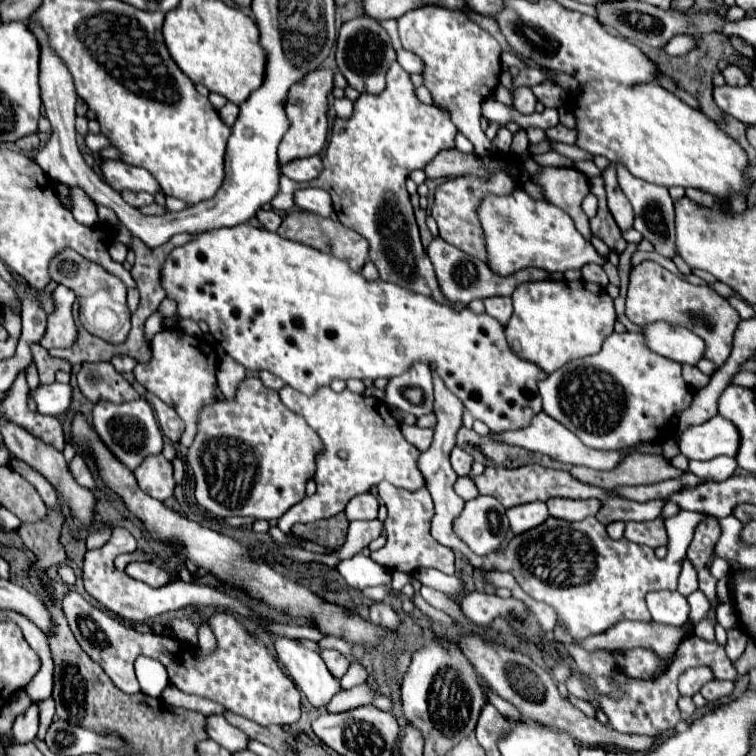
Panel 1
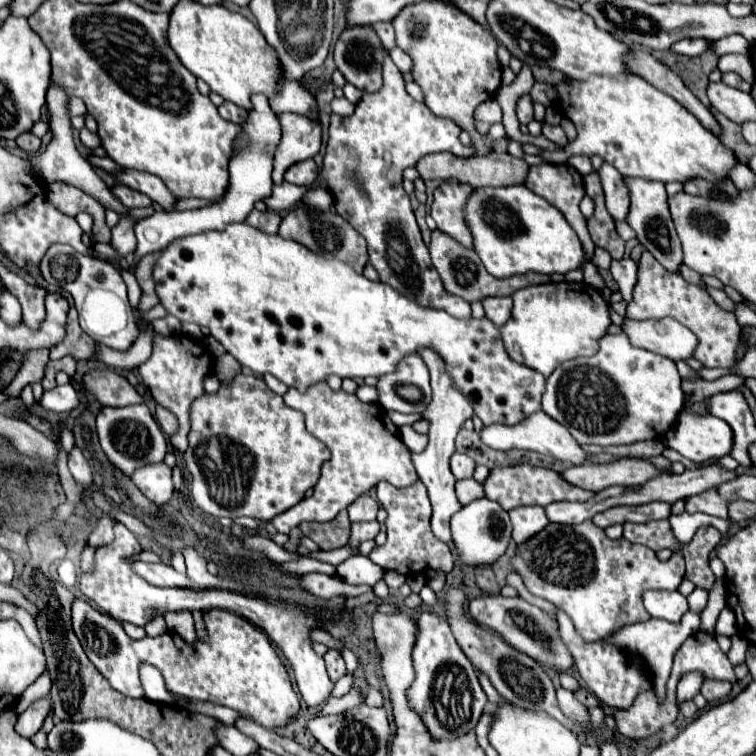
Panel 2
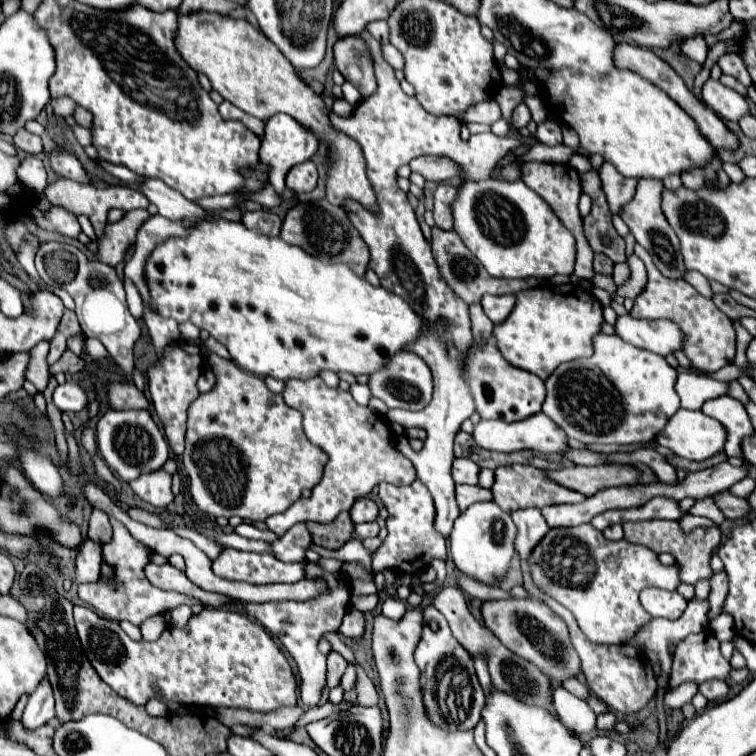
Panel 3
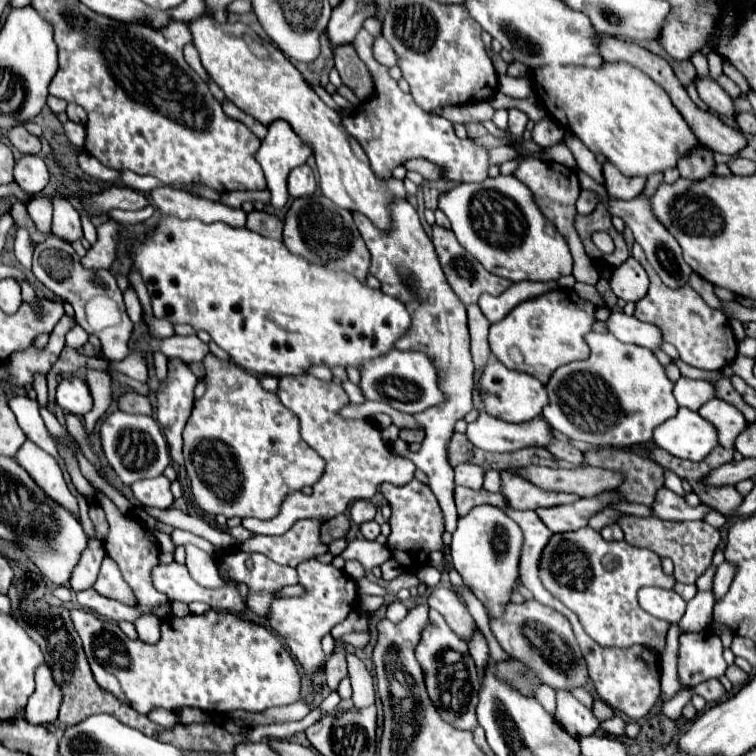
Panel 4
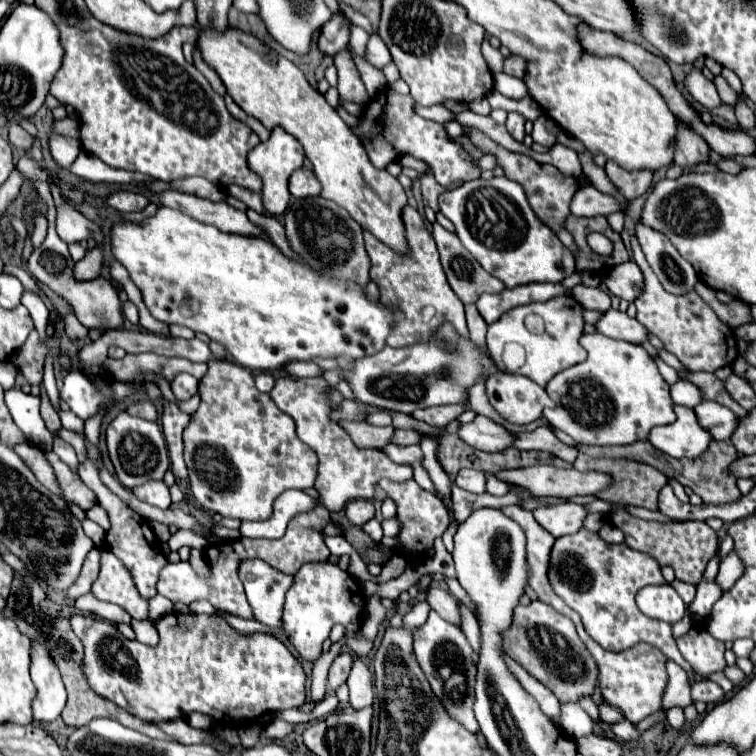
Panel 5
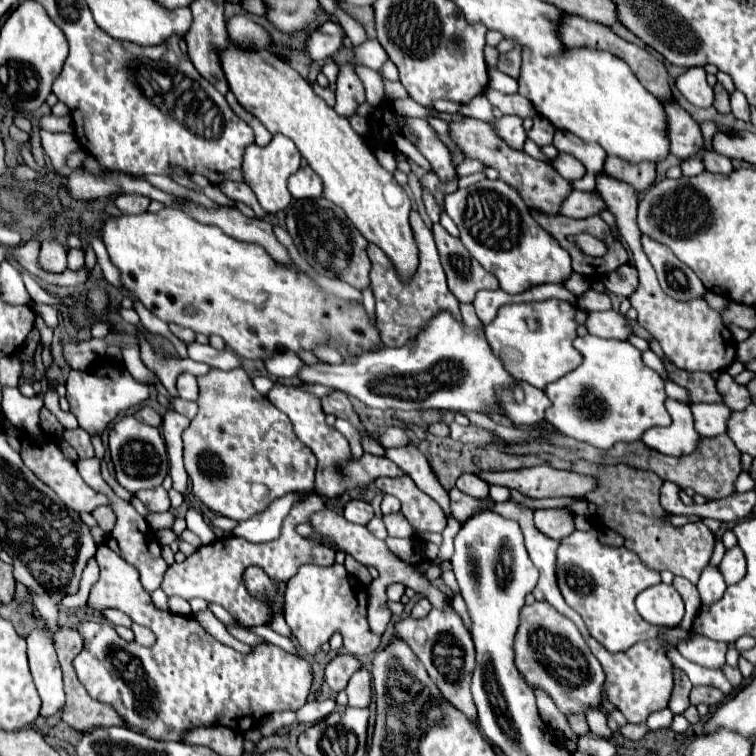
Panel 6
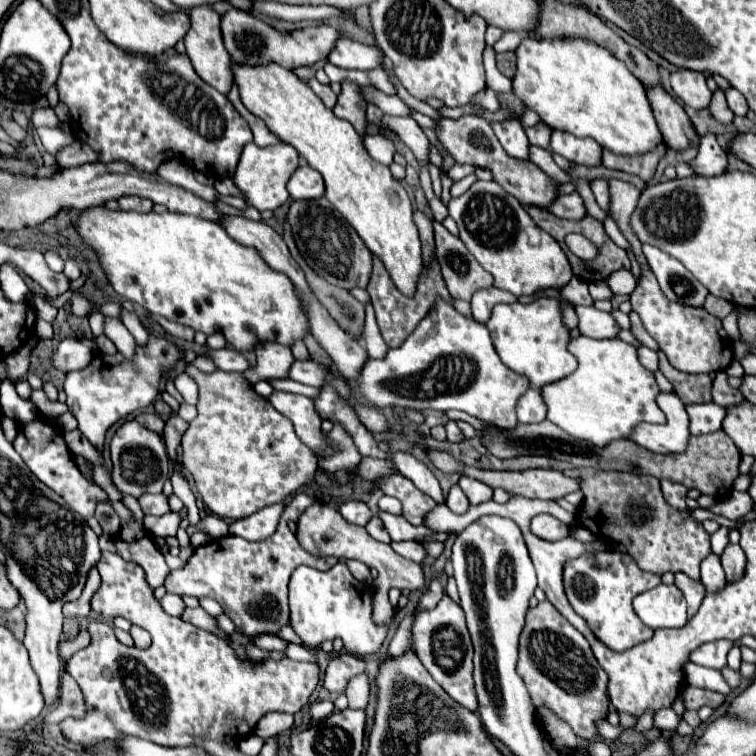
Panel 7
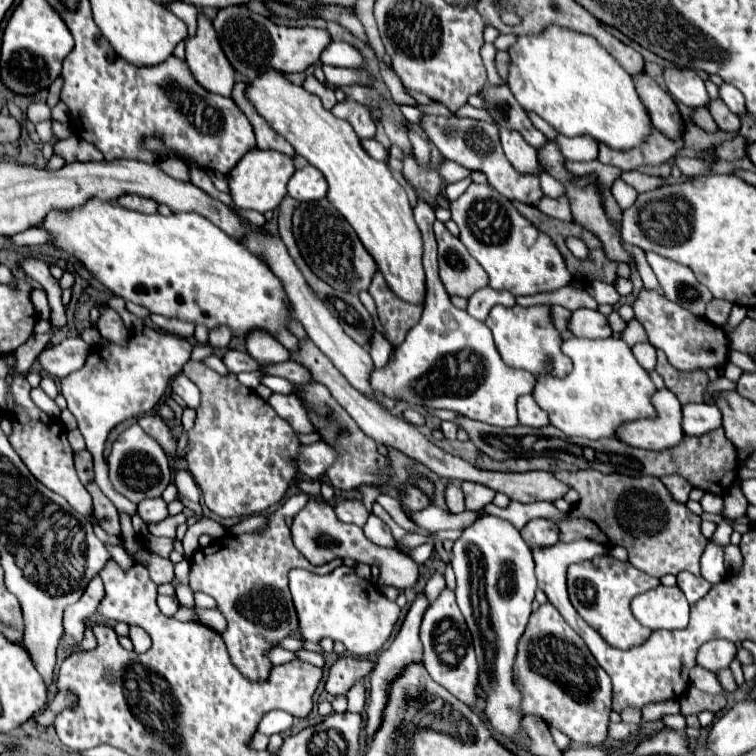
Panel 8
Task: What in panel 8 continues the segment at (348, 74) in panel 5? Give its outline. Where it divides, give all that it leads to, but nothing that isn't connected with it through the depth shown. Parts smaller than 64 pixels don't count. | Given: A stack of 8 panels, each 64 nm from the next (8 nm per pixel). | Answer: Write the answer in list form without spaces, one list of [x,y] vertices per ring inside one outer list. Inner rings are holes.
[[[346,96],[344,102],[338,102],[332,108],[332,114],[338,116],[338,118],[348,120],[352,124],[354,132],[358,134],[358,138],[374,138],[376,124],[372,122],[368,108],[362,106],[360,102],[356,102],[356,100],[352,100],[352,98]]]

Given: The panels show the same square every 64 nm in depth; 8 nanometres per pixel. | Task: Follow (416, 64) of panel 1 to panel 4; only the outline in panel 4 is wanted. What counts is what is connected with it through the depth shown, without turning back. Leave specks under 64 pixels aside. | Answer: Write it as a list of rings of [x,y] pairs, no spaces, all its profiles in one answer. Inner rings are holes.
[[[378,36],[376,42],[374,42],[374,56],[376,56],[376,60],[378,60],[380,64],[384,64],[384,66],[388,66],[388,68],[392,68],[392,66],[398,64],[396,52],[392,50],[392,46],[390,46],[390,44],[386,42],[386,38],[382,38],[382,36]]]

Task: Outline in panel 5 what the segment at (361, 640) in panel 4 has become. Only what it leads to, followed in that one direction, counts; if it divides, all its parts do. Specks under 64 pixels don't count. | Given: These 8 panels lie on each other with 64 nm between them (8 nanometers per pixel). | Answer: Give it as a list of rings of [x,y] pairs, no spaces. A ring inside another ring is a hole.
[[[370,596],[370,602],[366,606],[366,620],[358,632],[358,636],[362,636],[362,640],[374,640],[382,620],[386,618],[386,609],[381,604],[378,596]],[[344,636],[336,644],[332,644],[330,652],[328,654],[322,654],[320,660],[314,664],[314,668],[312,668],[312,700],[314,702],[318,702],[318,700],[324,698],[324,694],[326,694],[326,674],[328,674],[328,668],[330,668],[332,660],[342,652],[342,648],[346,644],[348,644],[348,636]]]

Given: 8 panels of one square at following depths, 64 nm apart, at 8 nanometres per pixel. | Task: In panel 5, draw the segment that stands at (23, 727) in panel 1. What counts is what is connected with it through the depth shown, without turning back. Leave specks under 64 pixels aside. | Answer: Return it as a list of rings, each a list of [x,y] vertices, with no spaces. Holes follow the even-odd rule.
[[[32,640],[32,646],[30,674],[38,690],[32,700],[32,716],[38,724],[52,722],[60,716],[66,704],[66,690],[60,680],[60,672],[56,672],[56,664],[52,664],[52,658],[44,652],[44,646],[36,644],[36,640]]]

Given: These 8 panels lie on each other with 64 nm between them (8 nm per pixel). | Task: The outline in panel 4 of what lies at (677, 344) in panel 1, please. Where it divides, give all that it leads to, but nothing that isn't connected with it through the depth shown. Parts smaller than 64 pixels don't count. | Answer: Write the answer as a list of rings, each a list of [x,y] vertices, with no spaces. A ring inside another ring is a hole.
[[[612,312],[606,324],[608,332],[622,342],[644,346],[648,350],[660,350],[660,346],[664,344],[664,332],[658,326],[636,320],[634,316],[628,316],[624,312]]]

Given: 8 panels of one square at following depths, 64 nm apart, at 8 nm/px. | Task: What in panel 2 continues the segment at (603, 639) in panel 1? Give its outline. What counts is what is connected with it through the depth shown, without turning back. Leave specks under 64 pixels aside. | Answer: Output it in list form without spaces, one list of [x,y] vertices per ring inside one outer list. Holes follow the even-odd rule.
[[[688,612],[688,616],[684,616],[684,620],[680,620],[680,624],[672,624],[672,622],[666,622],[666,620],[648,620],[648,622],[636,622],[636,624],[628,624],[628,626],[622,626],[620,632],[616,630],[612,636],[604,638],[604,642],[612,644],[612,646],[618,646],[622,650],[628,650],[632,654],[642,654],[644,660],[648,662],[648,668],[650,668],[650,676],[652,676],[652,682],[654,682],[654,688],[656,688],[656,694],[660,698],[664,698],[664,686],[666,686],[666,680],[670,676],[670,670],[672,670],[672,658],[676,654],[676,650],[680,648],[680,644],[694,632],[698,632],[700,628],[700,616],[698,614],[692,614]]]

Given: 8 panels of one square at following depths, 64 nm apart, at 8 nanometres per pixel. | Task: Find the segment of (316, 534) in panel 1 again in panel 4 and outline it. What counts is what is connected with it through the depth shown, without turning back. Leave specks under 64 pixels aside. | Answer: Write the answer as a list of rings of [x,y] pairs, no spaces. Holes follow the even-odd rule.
[[[340,514],[332,520],[328,520],[326,524],[322,524],[320,528],[320,540],[324,540],[322,544],[330,544],[334,540],[346,538],[346,534],[350,532],[350,520],[346,514]]]

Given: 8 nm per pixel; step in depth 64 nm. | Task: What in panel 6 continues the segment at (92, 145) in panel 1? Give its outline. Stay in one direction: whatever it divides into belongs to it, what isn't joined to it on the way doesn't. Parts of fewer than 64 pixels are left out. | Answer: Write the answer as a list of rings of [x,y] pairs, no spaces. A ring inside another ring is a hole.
[[[44,116],[40,120],[40,126],[48,132],[66,132],[66,134],[72,134],[74,128],[72,128],[72,118],[70,116],[64,116],[64,118],[56,118],[56,116]]]

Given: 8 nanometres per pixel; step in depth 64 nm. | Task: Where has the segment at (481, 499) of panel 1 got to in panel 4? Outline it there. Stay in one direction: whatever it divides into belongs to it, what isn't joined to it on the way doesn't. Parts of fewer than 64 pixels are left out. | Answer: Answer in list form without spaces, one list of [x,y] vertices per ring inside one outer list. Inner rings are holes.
[[[480,504],[474,506],[466,516],[458,518],[458,528],[452,534],[450,554],[454,560],[454,568],[464,578],[466,586],[480,598],[490,616],[500,616],[502,604],[510,600],[510,592],[514,590],[514,582],[518,578],[518,558],[520,558],[522,532],[510,516],[498,508]]]

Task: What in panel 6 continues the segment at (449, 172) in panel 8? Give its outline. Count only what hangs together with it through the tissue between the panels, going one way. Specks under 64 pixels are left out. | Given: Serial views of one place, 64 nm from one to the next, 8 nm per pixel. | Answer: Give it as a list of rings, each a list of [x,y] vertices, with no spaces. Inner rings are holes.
[[[466,160],[466,162],[462,162],[460,166],[458,166],[458,172],[460,172],[460,176],[468,176],[468,174],[474,174],[474,172],[482,172],[482,170],[486,170],[488,166],[486,164],[482,164],[480,160]]]

